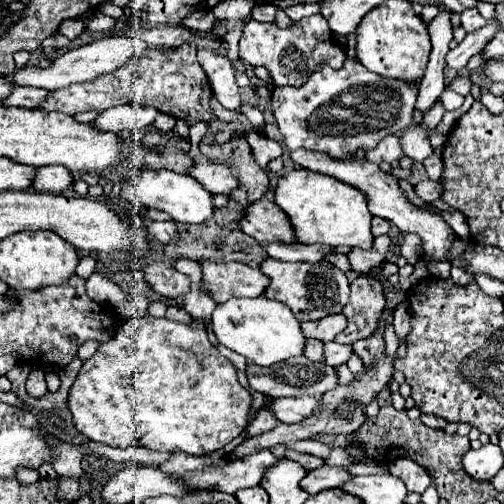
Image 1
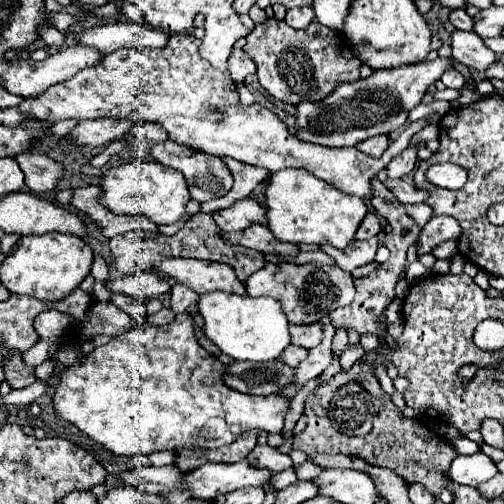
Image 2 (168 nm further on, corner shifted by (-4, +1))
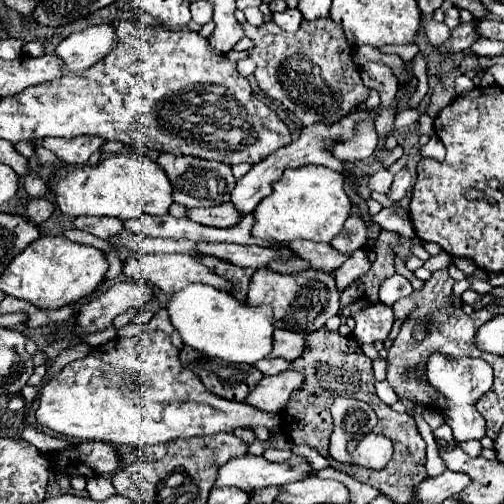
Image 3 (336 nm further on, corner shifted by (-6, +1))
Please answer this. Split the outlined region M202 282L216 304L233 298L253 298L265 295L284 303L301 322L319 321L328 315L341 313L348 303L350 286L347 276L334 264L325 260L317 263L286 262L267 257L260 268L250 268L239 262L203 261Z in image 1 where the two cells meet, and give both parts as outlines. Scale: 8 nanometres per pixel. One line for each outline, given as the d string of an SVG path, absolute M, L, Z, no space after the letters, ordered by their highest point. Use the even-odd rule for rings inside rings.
M268 256L262 260L259 269L271 279L265 297L290 307L298 321L319 321L328 315L341 313L348 303L350 286L346 274L325 260L317 263L286 262Z
M203 261L199 264L202 270L202 282L206 284L207 292L211 294L216 304L233 298L253 298L265 295L271 281L259 268L250 268L239 262Z

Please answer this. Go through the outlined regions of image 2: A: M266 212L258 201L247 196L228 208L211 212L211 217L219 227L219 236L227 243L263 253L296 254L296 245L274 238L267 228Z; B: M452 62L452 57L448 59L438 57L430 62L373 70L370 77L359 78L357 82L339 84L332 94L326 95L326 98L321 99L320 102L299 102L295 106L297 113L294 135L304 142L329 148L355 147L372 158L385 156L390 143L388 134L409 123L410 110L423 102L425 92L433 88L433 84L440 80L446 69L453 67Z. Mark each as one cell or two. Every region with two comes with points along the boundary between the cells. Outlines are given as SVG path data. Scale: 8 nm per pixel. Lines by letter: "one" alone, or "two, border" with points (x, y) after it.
A: two, border (266, 226), (263, 223), (254, 222), (241, 230), (228, 231), (219, 229)
B: two, border (387, 135), (379, 134), (368, 137), (360, 141), (355, 147)

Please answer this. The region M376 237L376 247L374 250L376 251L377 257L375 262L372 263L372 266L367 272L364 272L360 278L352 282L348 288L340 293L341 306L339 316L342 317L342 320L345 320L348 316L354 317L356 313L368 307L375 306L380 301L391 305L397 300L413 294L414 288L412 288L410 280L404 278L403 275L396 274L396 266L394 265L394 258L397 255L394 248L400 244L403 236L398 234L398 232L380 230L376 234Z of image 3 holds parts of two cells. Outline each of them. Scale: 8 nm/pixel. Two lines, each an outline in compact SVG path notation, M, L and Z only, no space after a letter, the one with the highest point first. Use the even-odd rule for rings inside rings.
M380 230L376 237L374 250L377 257L375 262L367 272L364 272L360 278L340 293L339 316L342 317L342 320L348 316L354 317L361 310L378 304L380 285L386 278L396 274L394 258L397 254L394 248L400 244L403 236L398 232Z
M393 274L380 285L379 298L383 303L391 305L401 298L412 295L413 290L408 278L400 274Z

